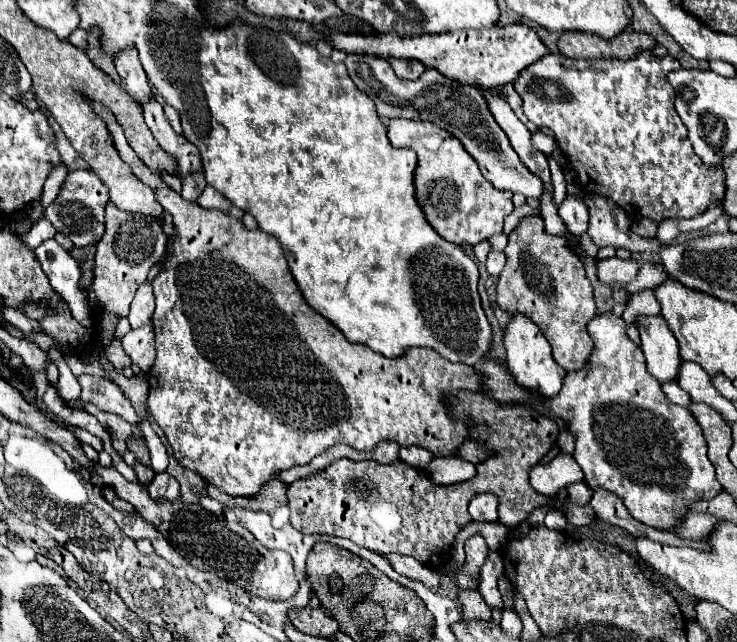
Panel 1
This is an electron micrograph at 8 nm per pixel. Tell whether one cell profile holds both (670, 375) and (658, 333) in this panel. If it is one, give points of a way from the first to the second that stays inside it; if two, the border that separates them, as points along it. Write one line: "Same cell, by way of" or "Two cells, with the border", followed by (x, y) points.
Same cell, by way of (665, 357)

